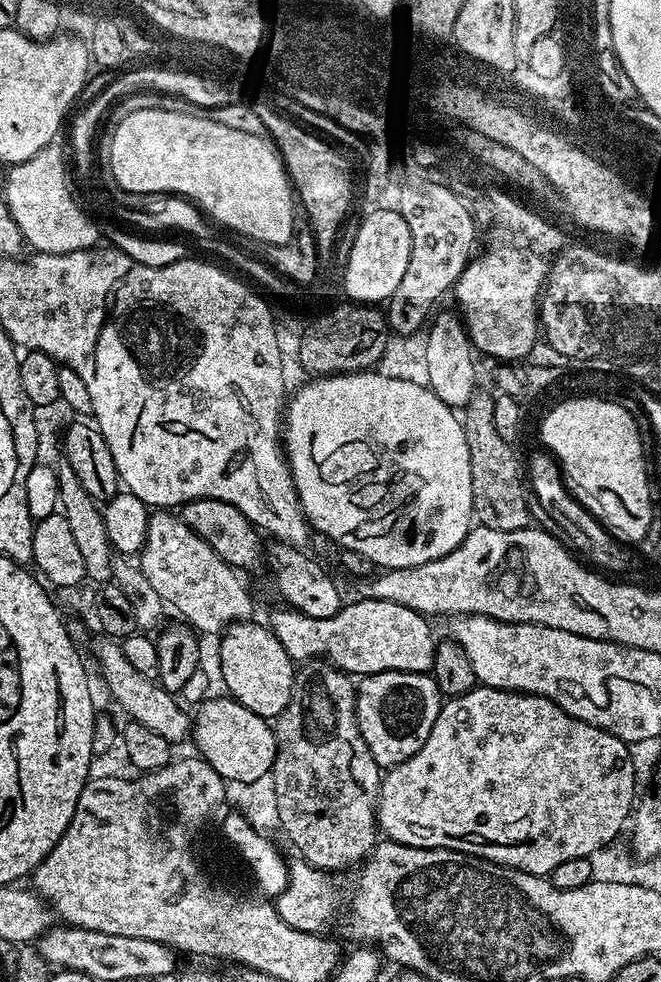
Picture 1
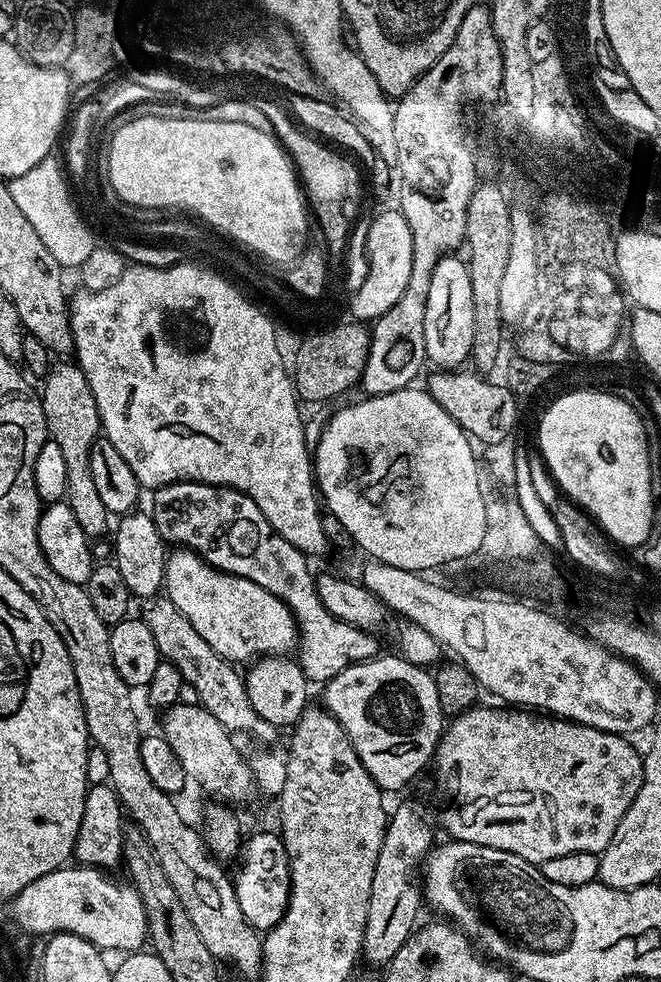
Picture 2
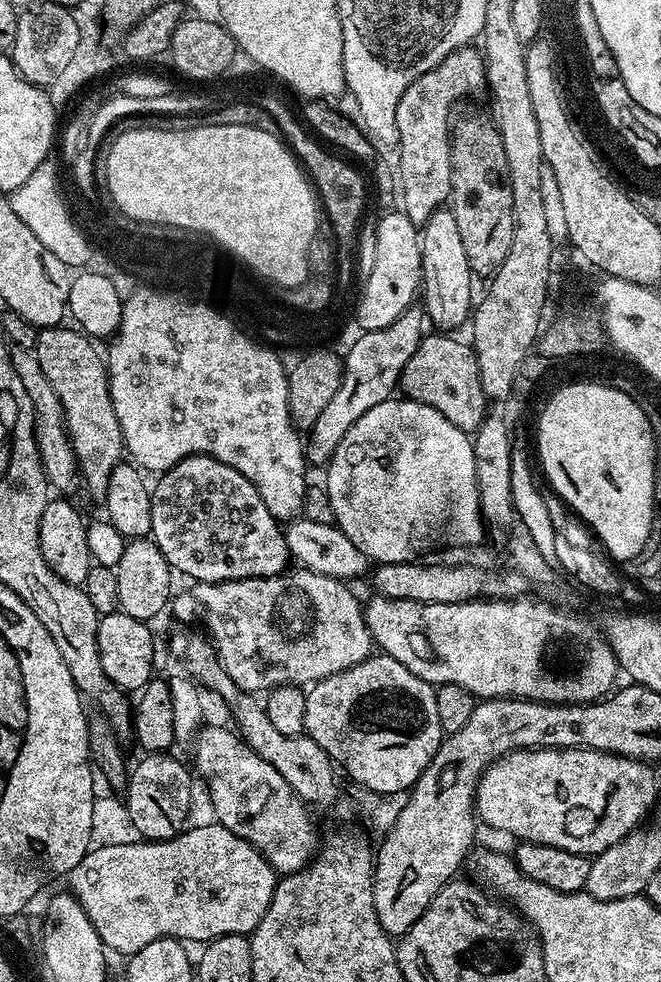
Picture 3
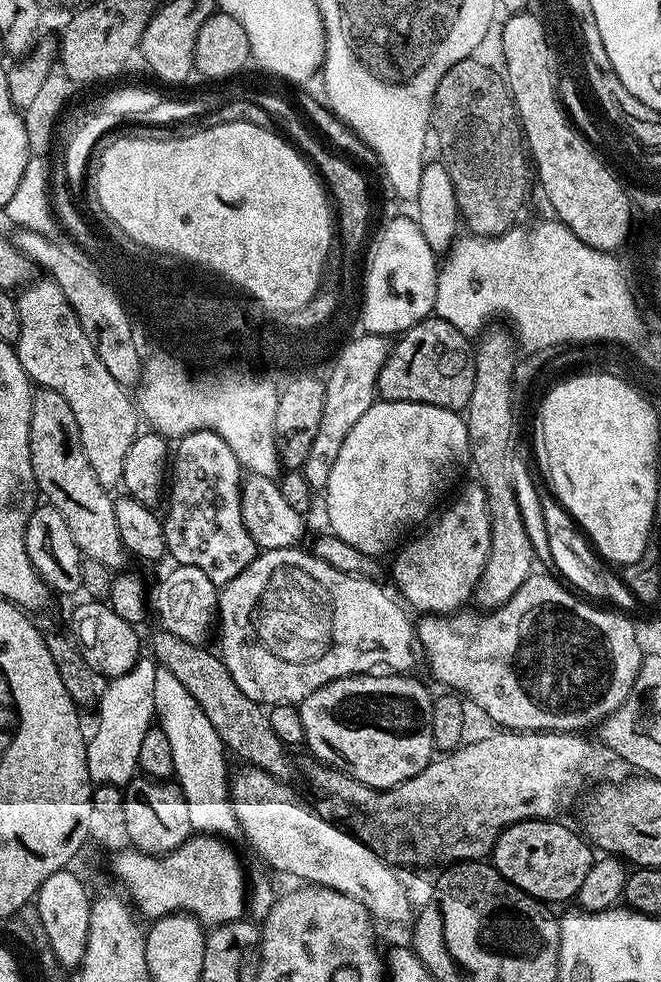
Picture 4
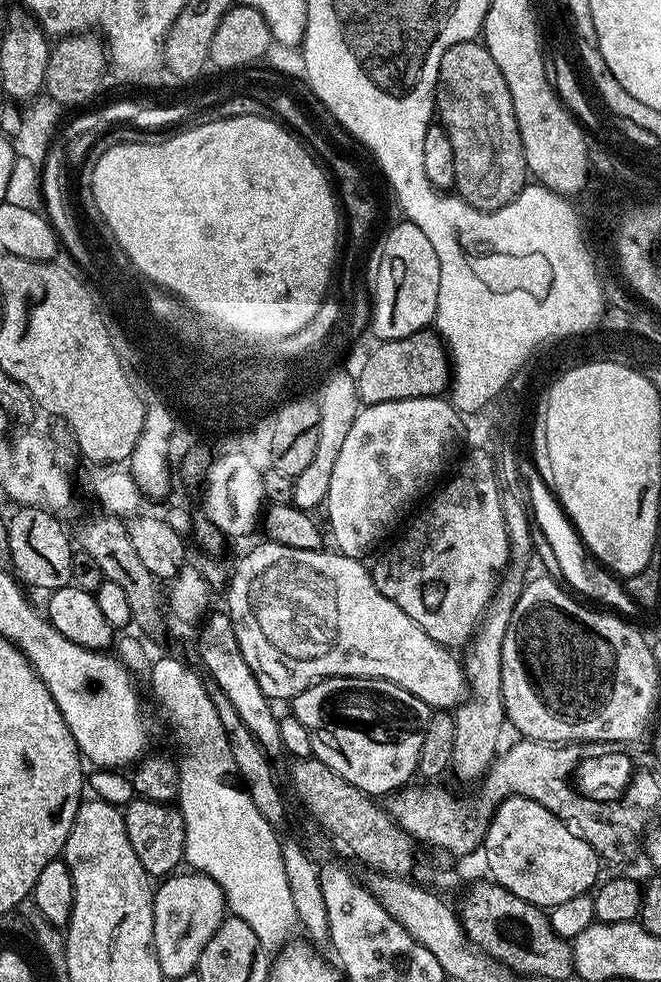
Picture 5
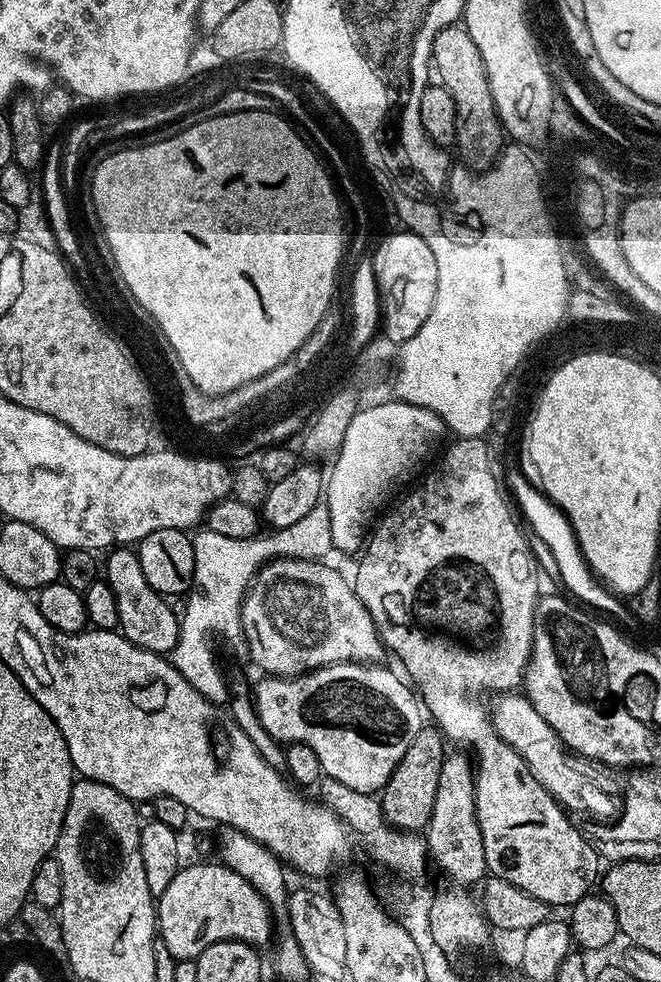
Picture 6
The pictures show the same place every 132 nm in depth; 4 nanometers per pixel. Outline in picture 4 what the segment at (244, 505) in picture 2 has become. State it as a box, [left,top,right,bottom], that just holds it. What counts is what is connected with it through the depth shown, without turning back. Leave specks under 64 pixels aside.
[163,431,258,586]

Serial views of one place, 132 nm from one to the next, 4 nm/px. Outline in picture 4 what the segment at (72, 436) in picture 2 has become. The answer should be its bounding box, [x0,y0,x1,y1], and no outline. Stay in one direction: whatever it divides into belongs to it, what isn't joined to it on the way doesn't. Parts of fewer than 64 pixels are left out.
[14,282,138,490]

